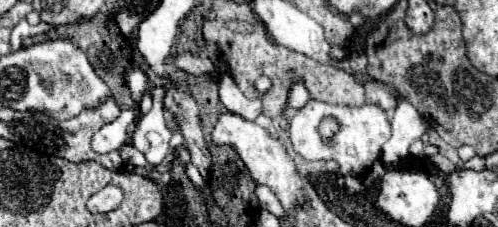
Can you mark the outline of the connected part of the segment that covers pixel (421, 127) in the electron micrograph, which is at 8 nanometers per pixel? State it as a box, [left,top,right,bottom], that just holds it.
[383,100,425,164]

